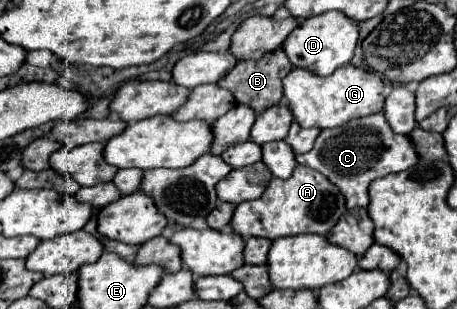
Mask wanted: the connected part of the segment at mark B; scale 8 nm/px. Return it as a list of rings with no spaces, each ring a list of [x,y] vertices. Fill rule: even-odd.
[[[276,49],[268,55],[264,55],[260,61],[238,61],[232,71],[228,71],[218,85],[232,91],[236,103],[248,105],[254,109],[254,113],[262,113],[268,107],[274,107],[282,99],[282,79],[292,69],[286,53],[282,49]]]

